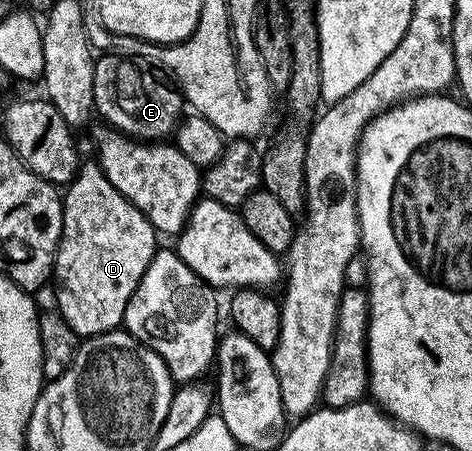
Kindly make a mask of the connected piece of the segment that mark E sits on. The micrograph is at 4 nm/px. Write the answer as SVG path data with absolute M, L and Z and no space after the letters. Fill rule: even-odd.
M102 53L93 63L93 104L98 115L102 114L104 121L115 130L150 144L160 143L174 133L177 123L183 117L183 95L174 85L168 86L161 78L152 74L152 69L140 70L138 63L132 57L124 54Z

